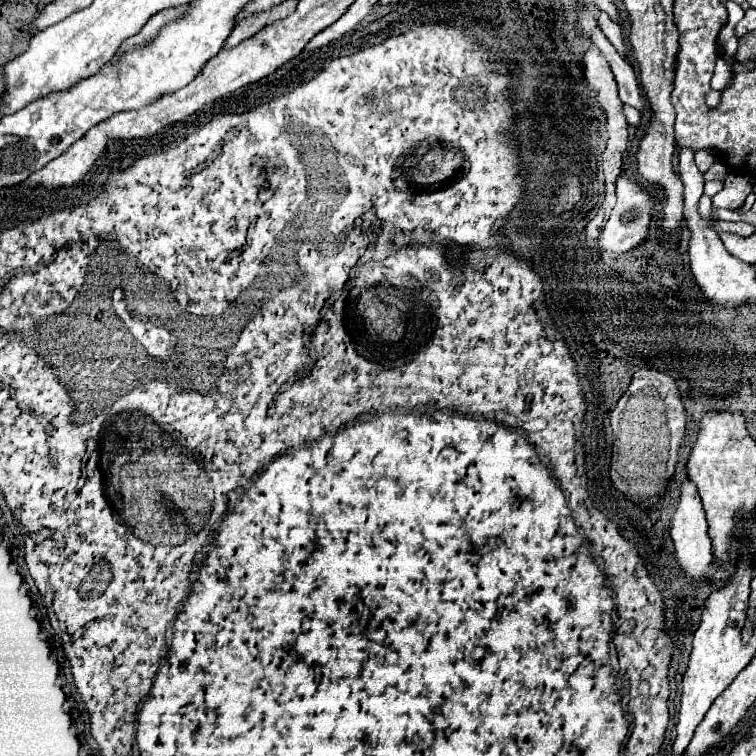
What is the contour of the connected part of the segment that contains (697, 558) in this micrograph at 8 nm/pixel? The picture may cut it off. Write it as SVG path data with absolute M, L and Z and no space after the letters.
M689 477L683 479L679 491L681 491L681 495L679 495L679 503L675 507L673 519L671 519L669 533L671 533L671 539L675 543L675 555L679 559L681 569L685 571L685 575L689 579L693 579L695 583L699 583L707 575L707 569L709 569L709 565L713 561L711 541L709 541L709 535L707 535L705 511L703 511L703 505L701 505L701 497L697 493L697 487L693 485L693 481Z

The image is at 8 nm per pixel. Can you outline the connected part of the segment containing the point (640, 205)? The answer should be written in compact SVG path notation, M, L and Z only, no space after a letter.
M627 175L619 177L619 181L617 181L617 205L613 207L611 217L605 223L601 237L597 239L599 247L605 251L613 251L613 253L625 253L625 251L633 251L635 247L639 247L649 235L649 225L653 219L653 207L655 207L655 203L653 203L653 197L649 191L641 189Z

